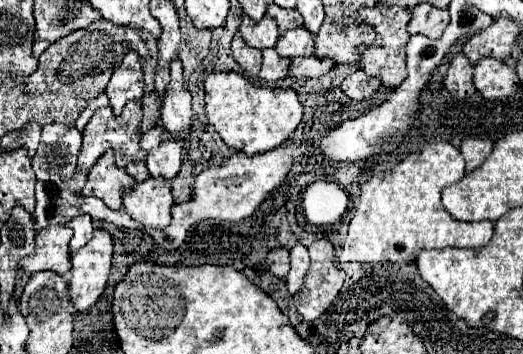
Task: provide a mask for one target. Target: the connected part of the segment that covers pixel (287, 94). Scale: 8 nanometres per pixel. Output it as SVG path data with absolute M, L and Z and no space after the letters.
M217 72L207 76L205 110L223 142L249 156L281 146L295 132L303 116L303 106L293 88L259 88L237 72Z

